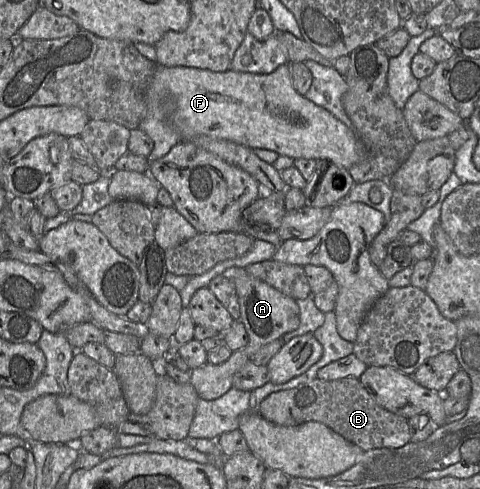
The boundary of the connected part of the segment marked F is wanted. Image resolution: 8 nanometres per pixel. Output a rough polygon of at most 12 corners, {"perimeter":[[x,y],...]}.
{"perimeter":[[156,66],[153,162],[197,136],[345,169],[356,132],[269,74]]}

